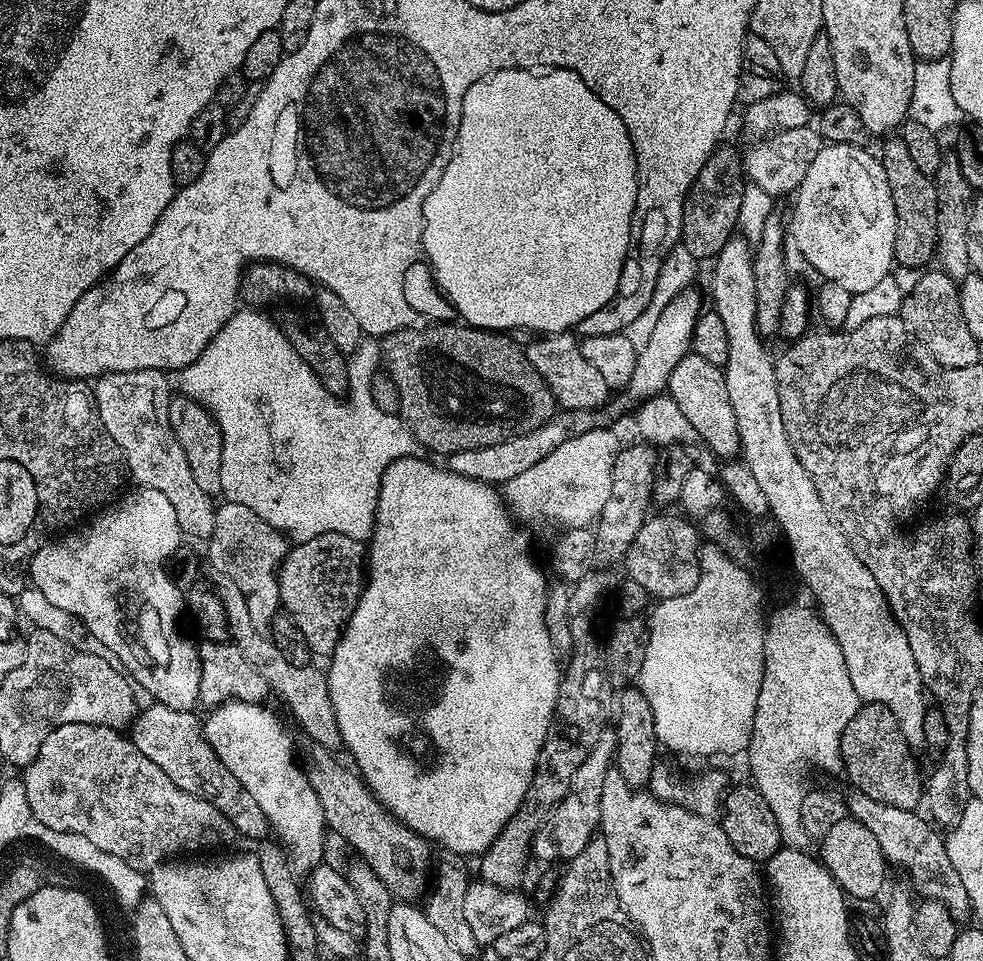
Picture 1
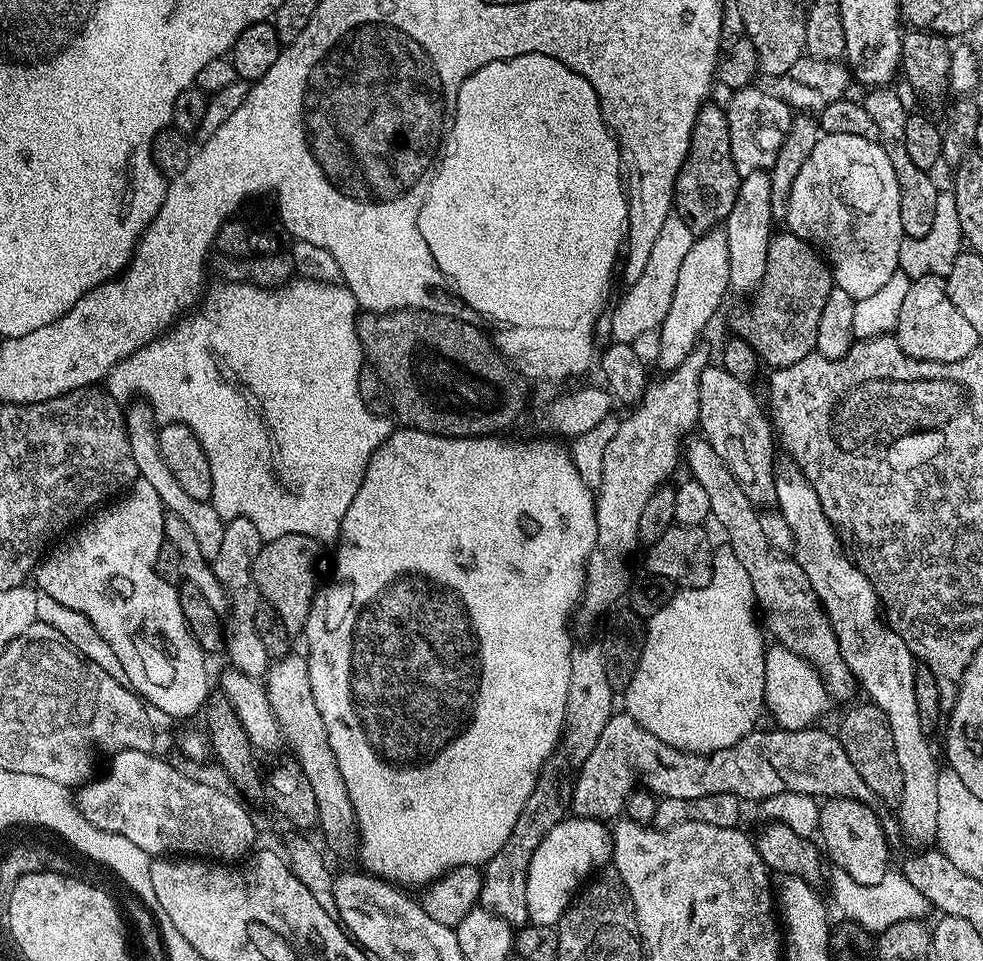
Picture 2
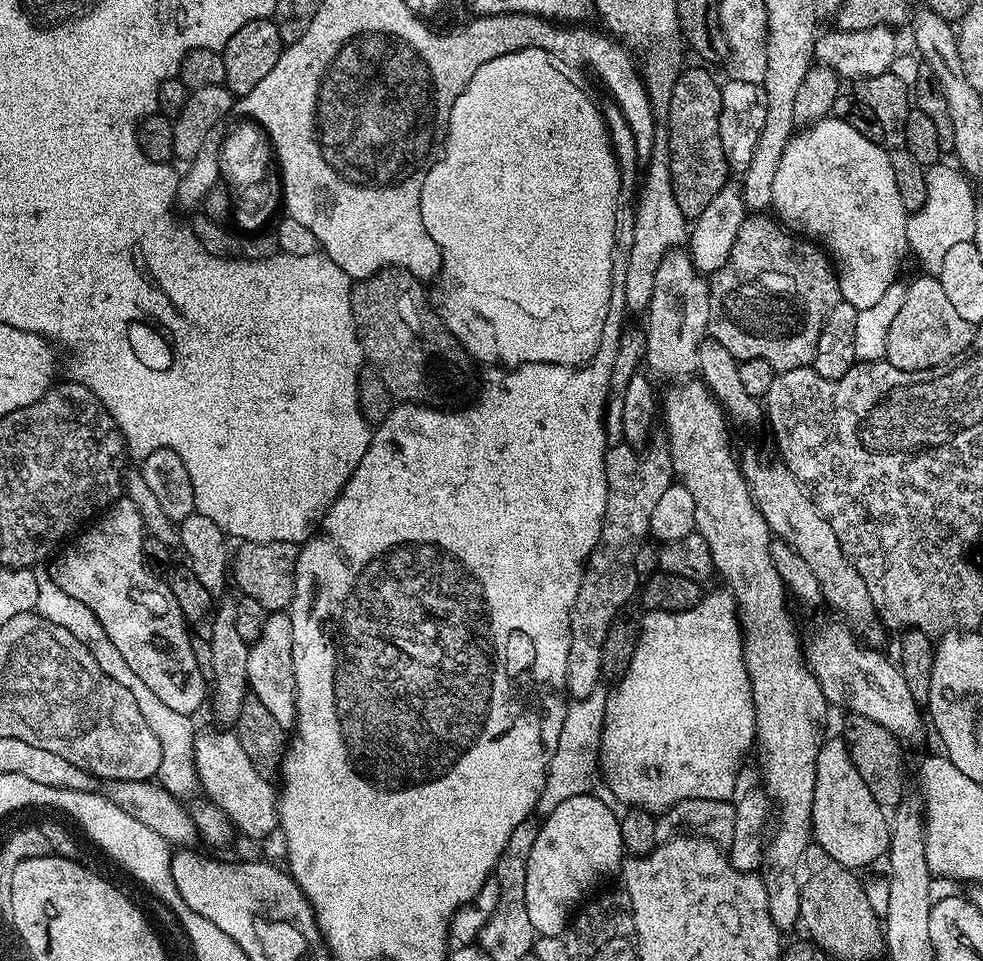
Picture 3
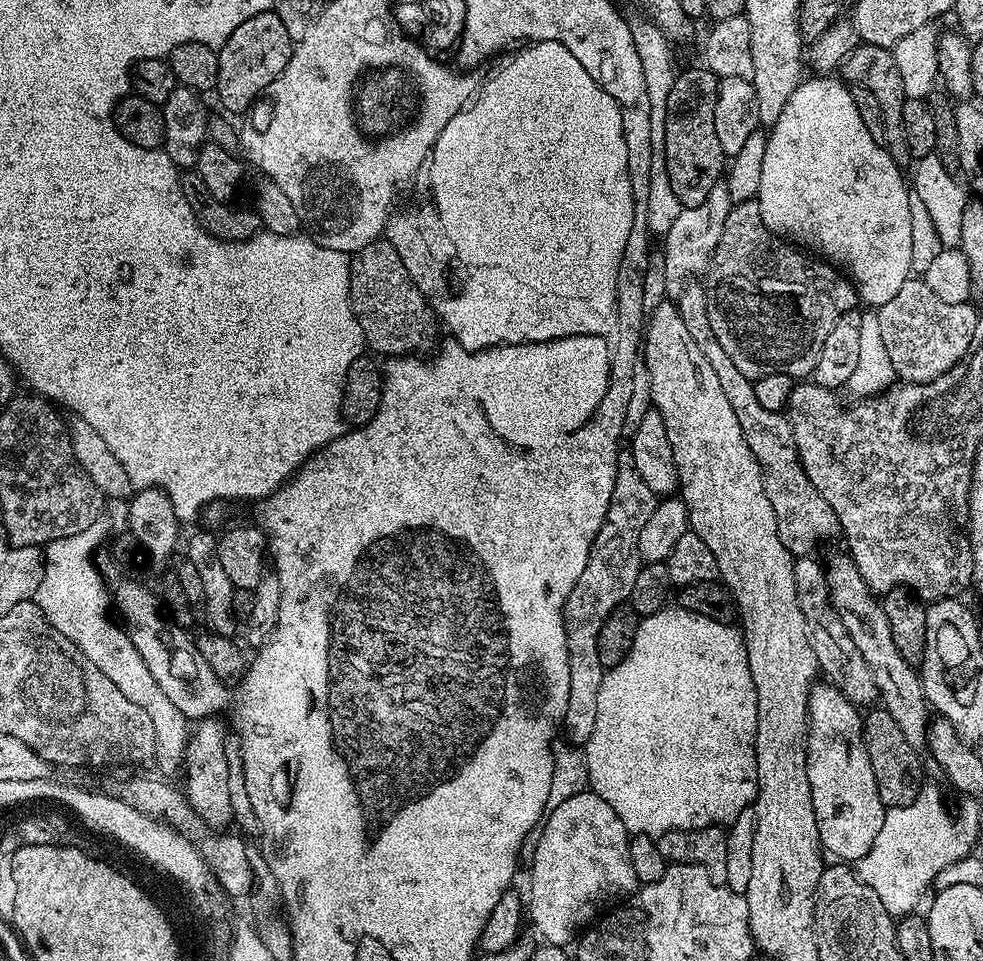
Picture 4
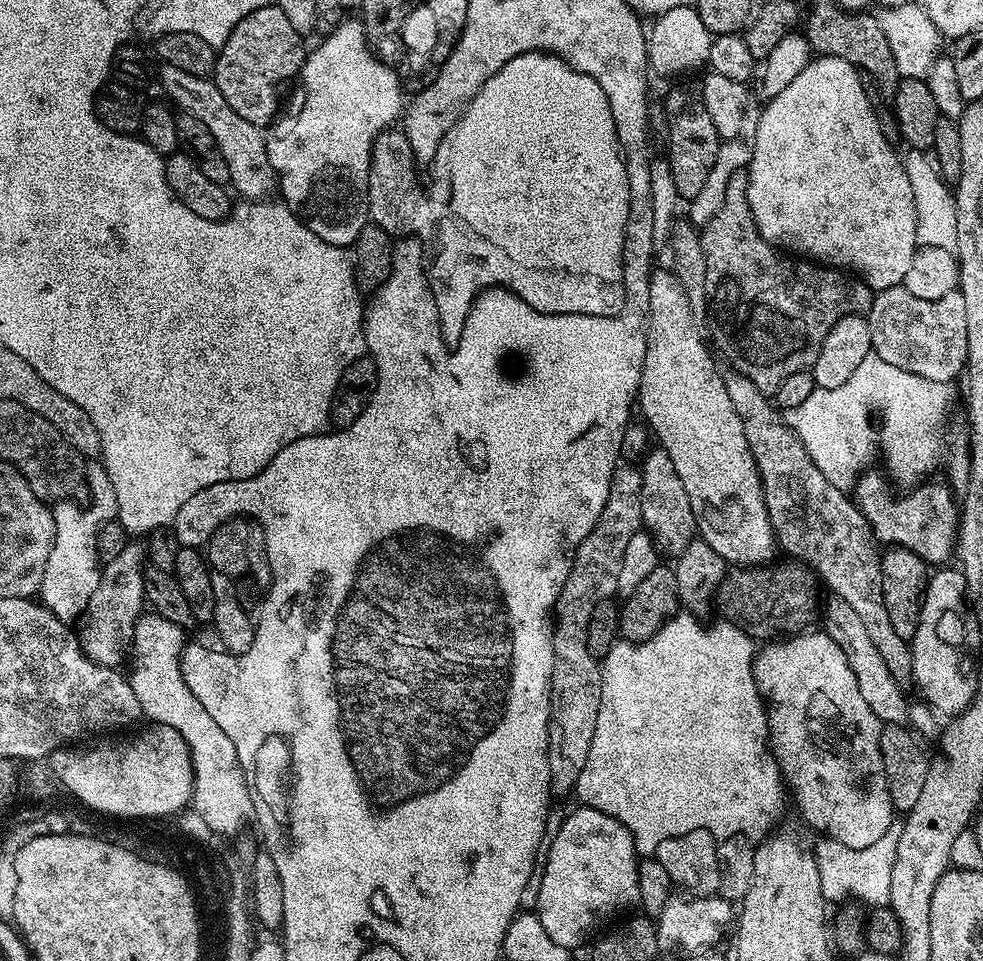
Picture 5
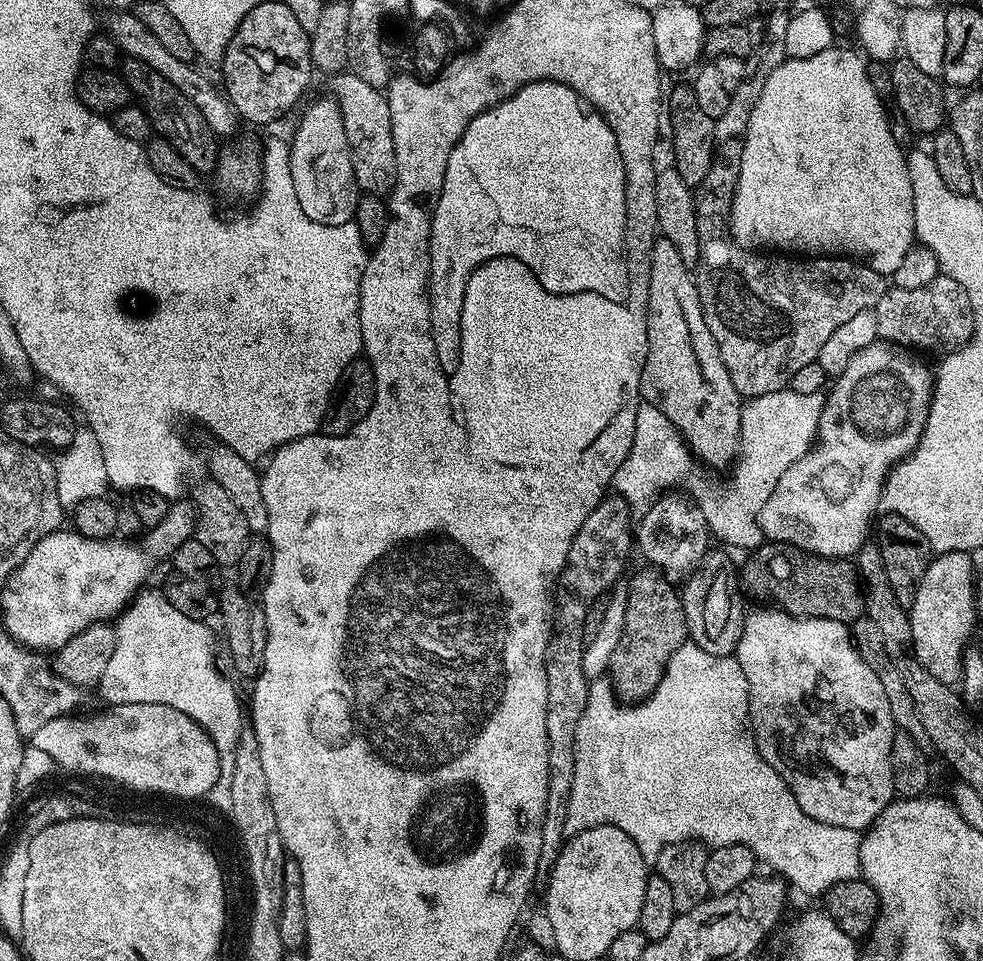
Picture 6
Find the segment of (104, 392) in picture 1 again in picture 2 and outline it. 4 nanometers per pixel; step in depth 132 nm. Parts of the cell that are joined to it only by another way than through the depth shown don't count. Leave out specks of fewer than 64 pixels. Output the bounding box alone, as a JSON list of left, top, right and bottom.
[124,402,226,561]

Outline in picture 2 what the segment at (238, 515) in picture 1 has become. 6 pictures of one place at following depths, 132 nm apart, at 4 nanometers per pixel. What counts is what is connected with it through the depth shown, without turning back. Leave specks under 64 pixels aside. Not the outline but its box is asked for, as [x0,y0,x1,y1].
[211,518,270,678]

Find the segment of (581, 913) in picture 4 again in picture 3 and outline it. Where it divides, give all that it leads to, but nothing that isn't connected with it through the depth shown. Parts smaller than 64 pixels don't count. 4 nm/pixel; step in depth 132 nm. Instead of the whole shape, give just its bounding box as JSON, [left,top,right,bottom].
[526,794,626,936]

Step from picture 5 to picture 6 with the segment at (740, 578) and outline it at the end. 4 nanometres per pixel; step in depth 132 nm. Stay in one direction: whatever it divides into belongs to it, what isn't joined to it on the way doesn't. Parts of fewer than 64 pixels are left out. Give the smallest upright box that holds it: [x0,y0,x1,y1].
[740,541,866,624]

